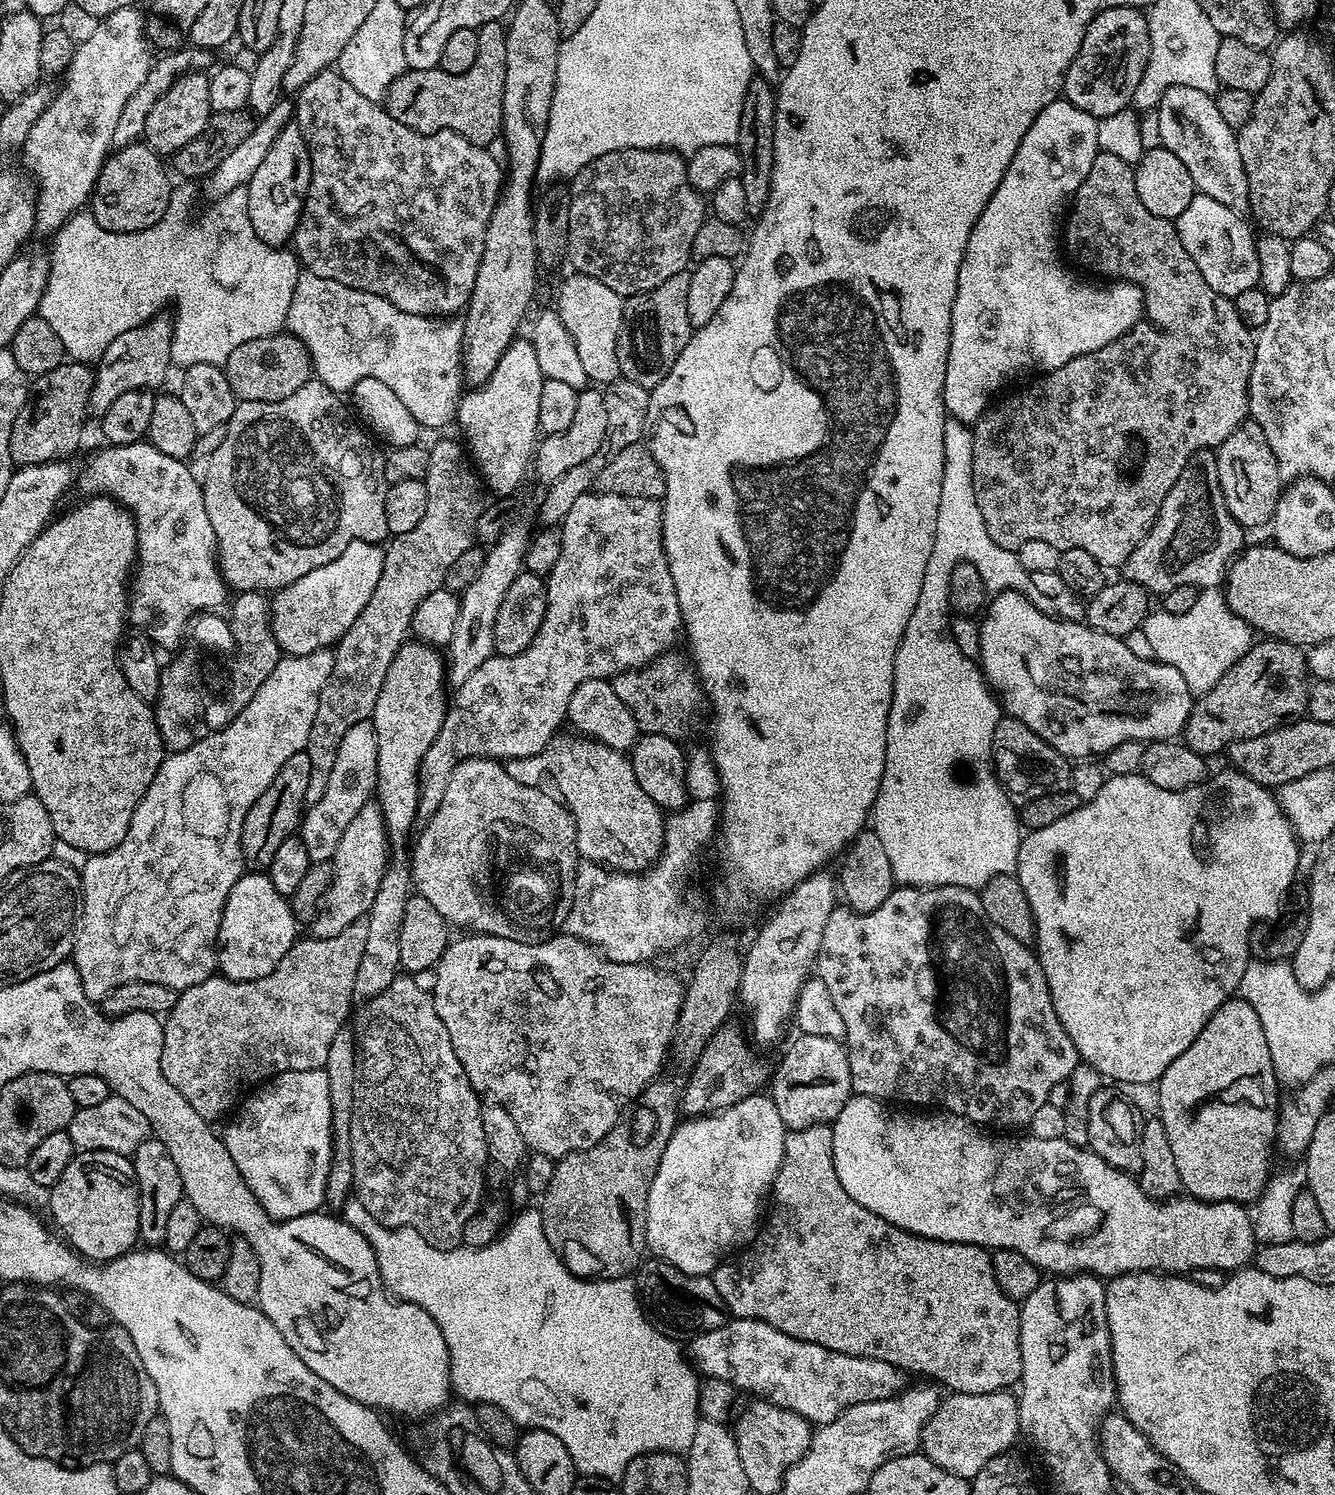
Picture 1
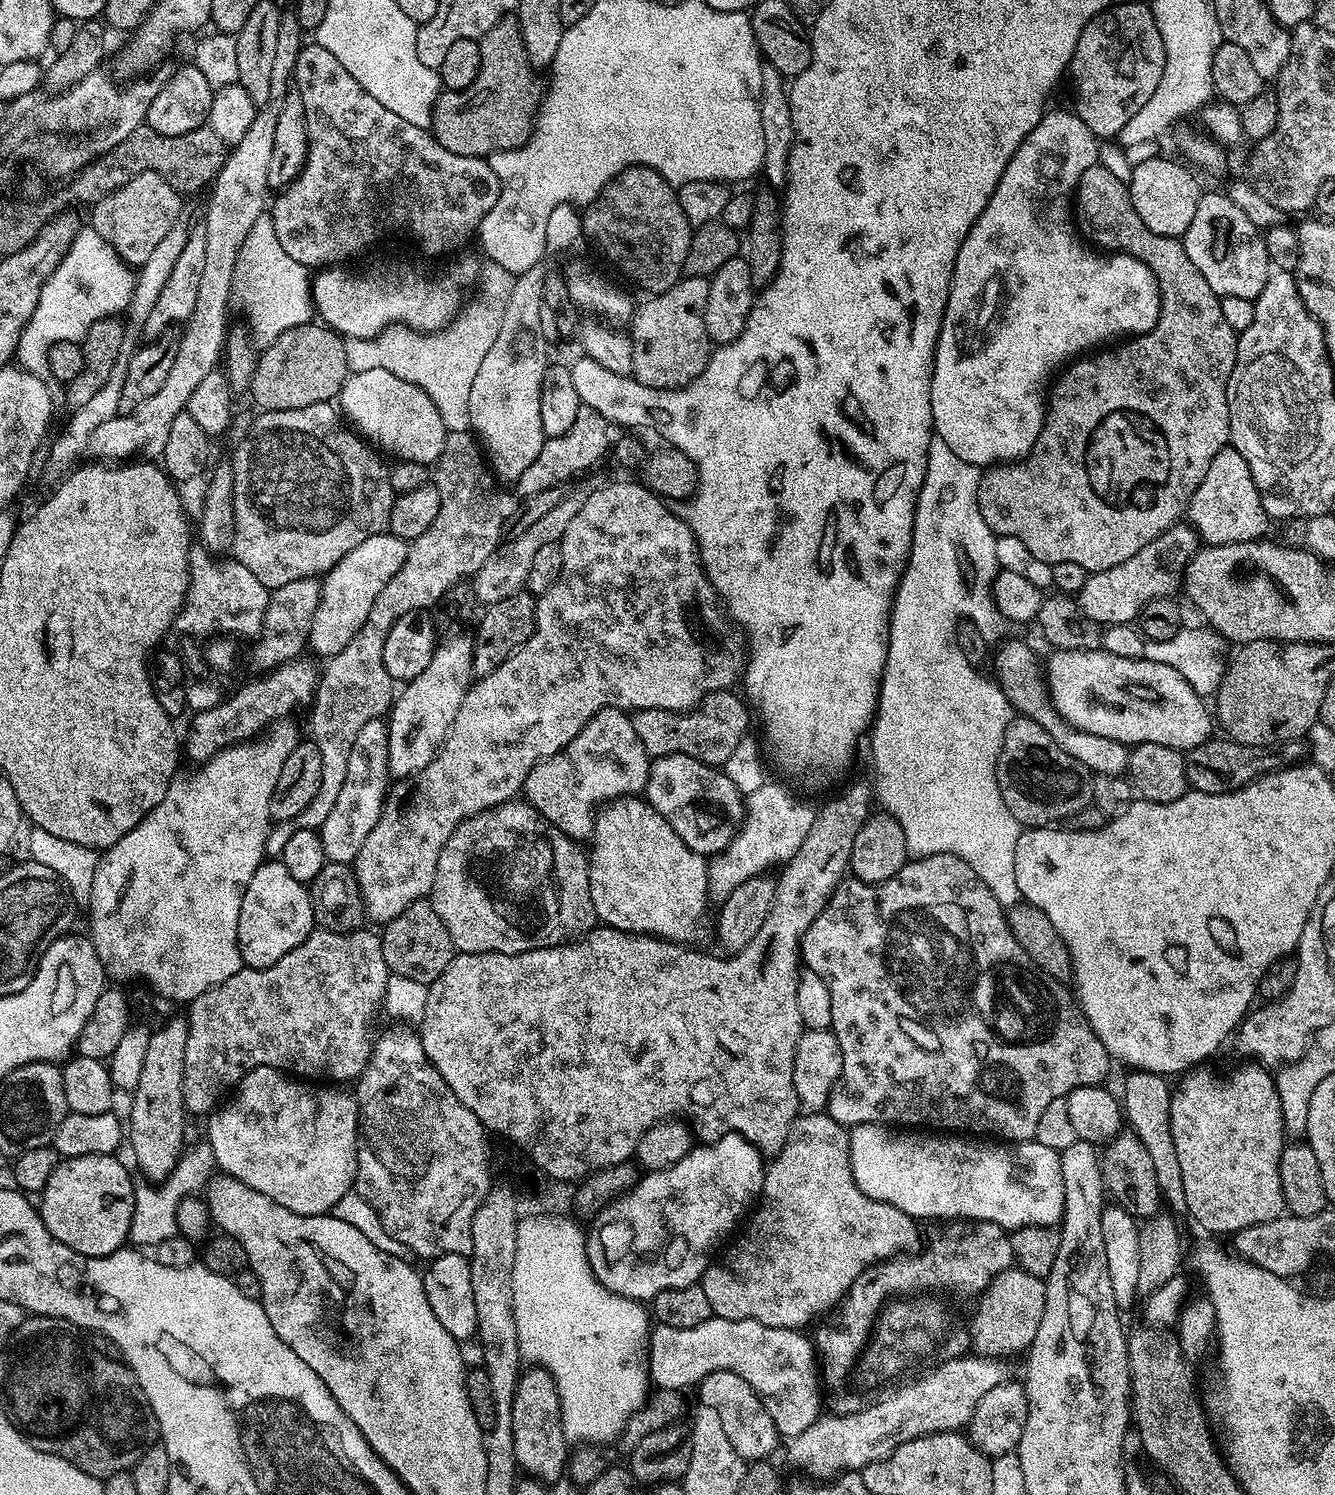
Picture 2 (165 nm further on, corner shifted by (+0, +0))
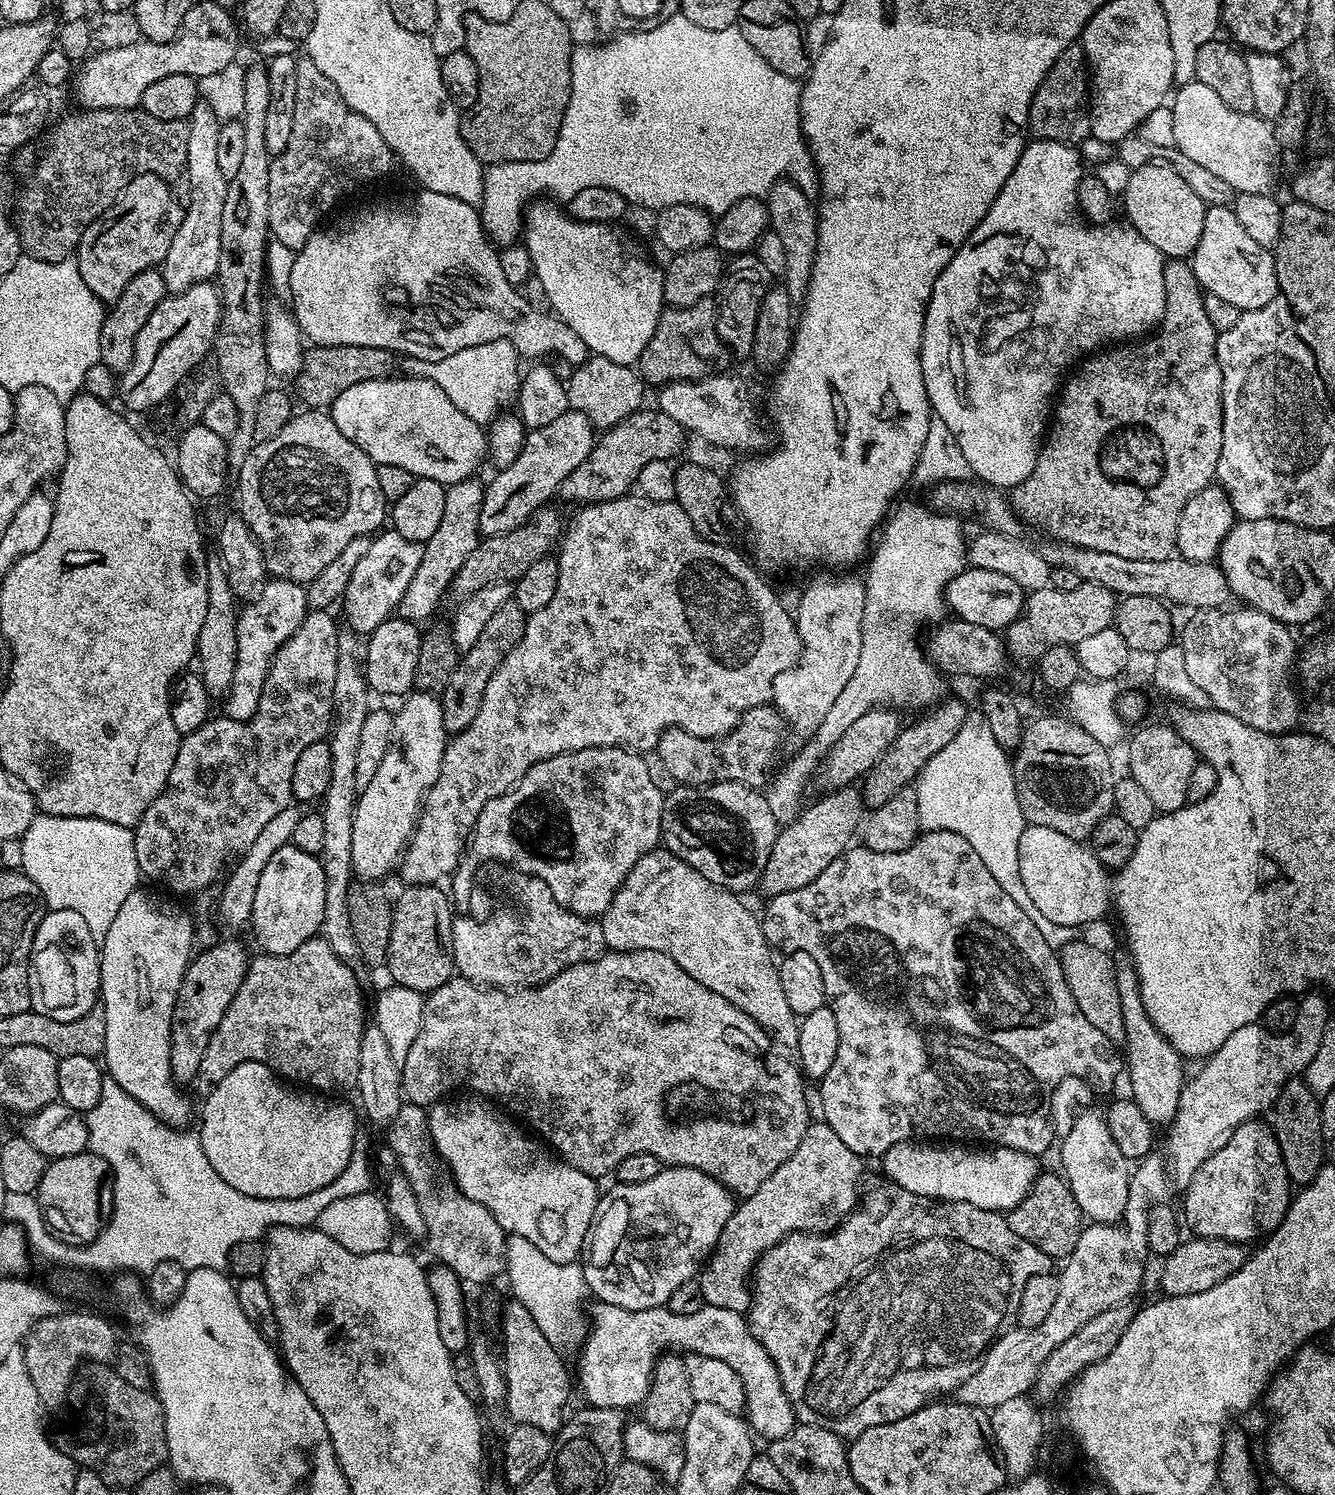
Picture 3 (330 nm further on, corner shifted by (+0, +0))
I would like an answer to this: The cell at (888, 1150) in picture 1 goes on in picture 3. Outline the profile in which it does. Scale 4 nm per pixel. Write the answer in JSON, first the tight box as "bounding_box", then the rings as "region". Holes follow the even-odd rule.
{"bounding_box":[882,1140,1042,1214],"region":[[[904,1140],[890,1146],[882,1157],[884,1172],[888,1175],[885,1177],[914,1194],[935,1200],[970,1202],[970,1206],[1004,1214],[1026,1198],[1042,1171],[1041,1161],[1022,1150],[999,1146],[960,1148],[964,1146],[956,1142],[945,1143],[948,1144],[945,1148],[939,1148],[936,1144],[939,1143]]]}

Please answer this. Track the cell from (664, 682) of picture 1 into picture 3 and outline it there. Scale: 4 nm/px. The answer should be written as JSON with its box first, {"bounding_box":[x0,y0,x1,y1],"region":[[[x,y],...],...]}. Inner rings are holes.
{"bounding_box":[654,703,786,788],"region":[[[766,703],[751,708],[740,719],[738,726],[734,726],[734,730],[730,730],[725,736],[702,738],[681,728],[667,728],[665,732],[660,733],[660,740],[656,743],[654,752],[655,755],[660,755],[660,764],[664,767],[665,774],[670,779],[676,780],[672,782],[680,786],[704,788],[707,784],[717,784],[718,782],[738,782],[749,786],[762,786],[760,784],[768,778],[767,769],[776,758],[784,732],[786,734],[784,717],[771,703]]]}

